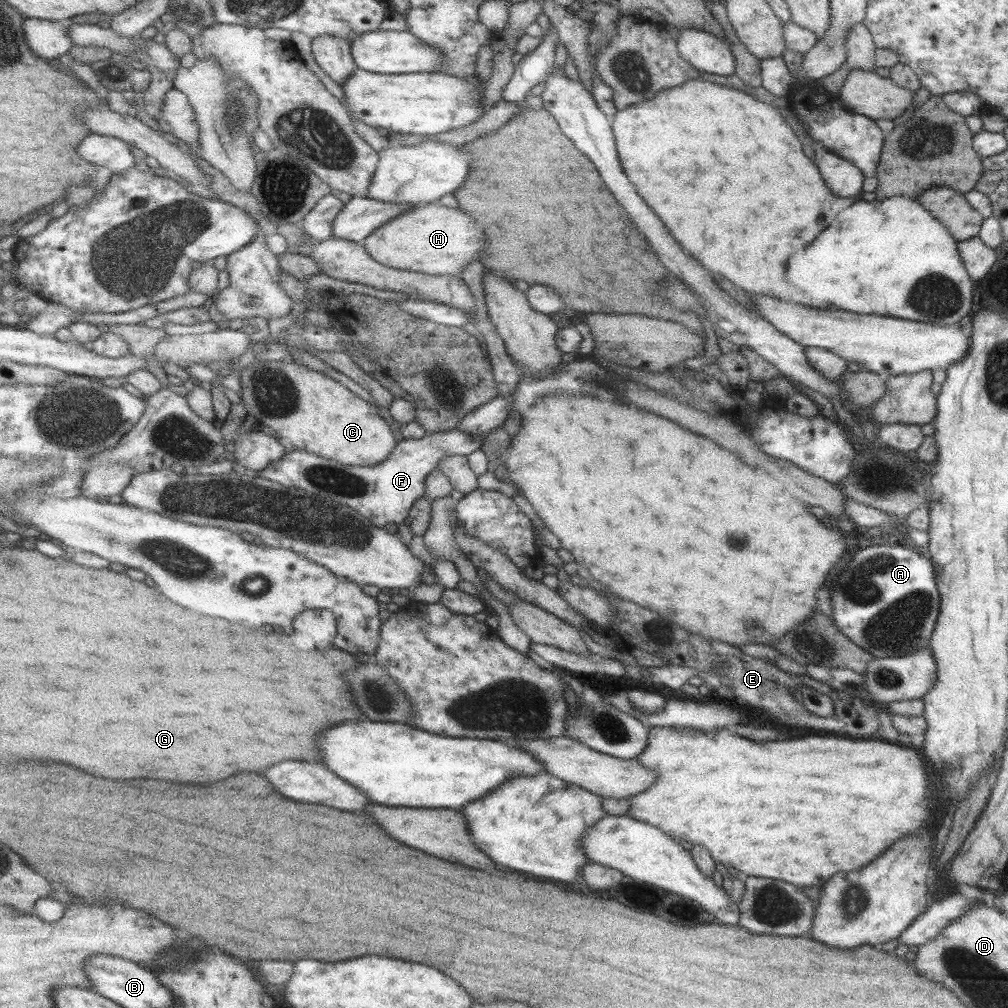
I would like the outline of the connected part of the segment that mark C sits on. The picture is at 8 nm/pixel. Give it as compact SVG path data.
M293 359L255 360L241 370L240 384L241 399L249 416L256 418L268 431L279 434L291 449L308 450L325 458L337 459L346 465L375 466L387 460L399 444L389 424L381 418L377 404L363 400L339 380L305 364L297 364Z

